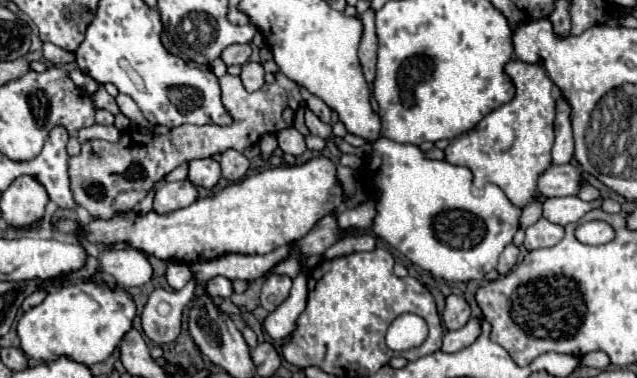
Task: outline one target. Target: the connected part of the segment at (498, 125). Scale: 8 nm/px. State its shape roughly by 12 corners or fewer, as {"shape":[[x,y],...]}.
{"shape":[[512,60],[516,86],[444,150],[472,184],[524,208],[554,144],[554,82]]}

